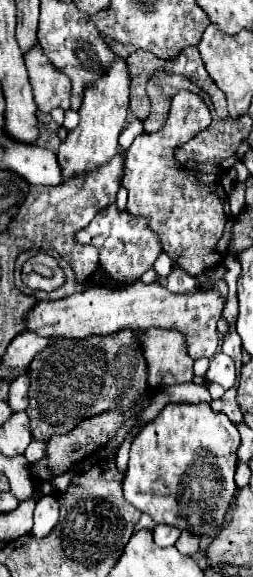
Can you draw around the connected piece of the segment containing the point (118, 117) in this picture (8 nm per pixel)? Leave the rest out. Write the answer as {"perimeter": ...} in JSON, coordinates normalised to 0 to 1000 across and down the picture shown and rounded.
{"perimeter":[[[462,97],[399,135],[336,149],[328,180],[312,191],[320,211],[304,222],[273,225],[257,246],[241,246],[233,263],[225,263],[225,277],[249,295],[249,312],[273,312],[281,305],[391,291],[399,284],[431,281],[447,267],[470,263],[462,239],[494,218],[494,205],[510,191],[510,142],[518,135],[510,135],[502,111],[478,97]]]}

